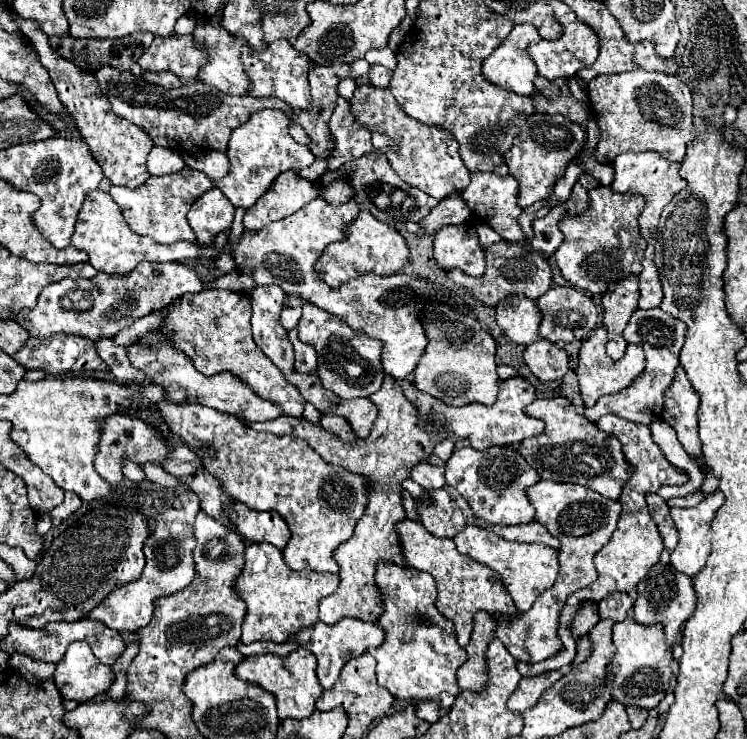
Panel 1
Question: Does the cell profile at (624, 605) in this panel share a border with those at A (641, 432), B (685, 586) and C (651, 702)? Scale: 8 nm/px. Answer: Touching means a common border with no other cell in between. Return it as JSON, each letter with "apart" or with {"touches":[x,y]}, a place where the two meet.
{"A":{"touches":[612,593]},"B":{"touches":[631,608]},"C":{"touches":[622,620]}}

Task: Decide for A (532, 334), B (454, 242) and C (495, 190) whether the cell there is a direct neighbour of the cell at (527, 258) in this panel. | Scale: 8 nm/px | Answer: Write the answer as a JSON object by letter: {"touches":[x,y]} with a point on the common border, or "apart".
{"A":{"touches":[516,294]},"B":{"touches":[469,274]},"C":{"touches":[512,241]}}

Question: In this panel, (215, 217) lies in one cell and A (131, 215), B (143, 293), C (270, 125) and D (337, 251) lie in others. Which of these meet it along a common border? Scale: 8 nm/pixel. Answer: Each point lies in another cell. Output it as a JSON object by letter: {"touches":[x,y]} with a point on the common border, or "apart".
{"A":{"touches":[190,208]},"B":"apart","C":{"touches":[225,196]},"D":"apart"}

